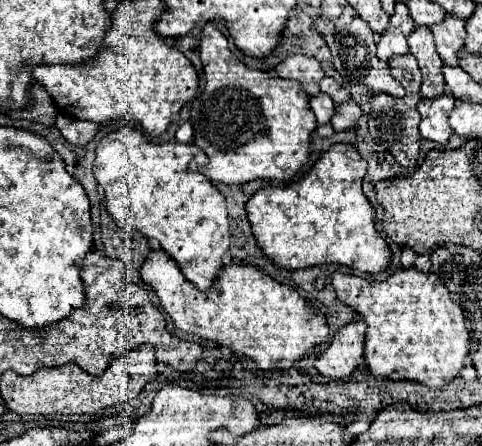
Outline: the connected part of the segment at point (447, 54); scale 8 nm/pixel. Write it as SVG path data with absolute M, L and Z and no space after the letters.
M447 16L445 22L431 26L437 52L445 66L459 66L459 50L465 40L465 20Z

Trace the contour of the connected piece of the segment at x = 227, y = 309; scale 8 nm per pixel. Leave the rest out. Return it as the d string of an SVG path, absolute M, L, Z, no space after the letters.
M151 250L141 266L141 278L157 292L161 308L181 332L227 346L235 354L255 360L261 370L287 370L329 336L327 320L317 308L255 266L225 266L213 286L201 292L183 276L171 256Z

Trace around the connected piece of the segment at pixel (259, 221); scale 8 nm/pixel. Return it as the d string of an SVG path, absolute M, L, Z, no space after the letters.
M351 144L325 150L313 168L289 186L263 186L247 202L253 236L263 254L281 268L297 270L319 264L343 264L377 274L391 264L391 250L375 230L375 210L361 190L367 162Z

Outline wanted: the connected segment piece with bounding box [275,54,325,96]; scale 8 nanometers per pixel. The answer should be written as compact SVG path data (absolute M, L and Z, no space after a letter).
M301 54L289 56L275 70L277 70L277 74L281 78L297 80L309 96L317 96L321 92L319 90L319 80L325 76L325 72L323 72L323 68L321 68L321 64L319 64L317 58L301 56Z

